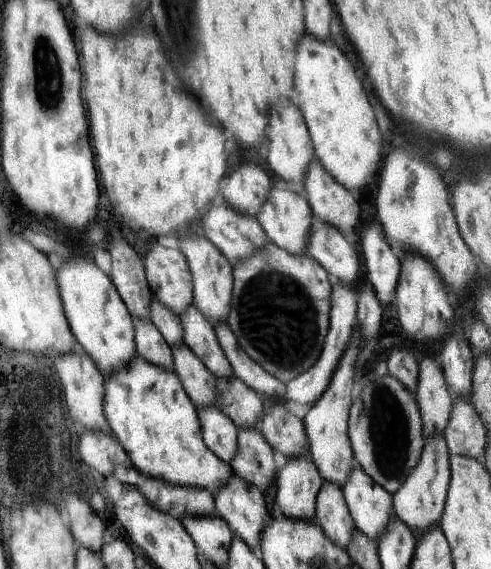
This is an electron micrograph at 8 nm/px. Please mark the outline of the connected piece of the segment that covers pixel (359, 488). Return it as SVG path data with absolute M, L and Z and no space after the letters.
M356 463L349 473L348 481L341 490L356 529L360 530L369 540L378 543L394 517L391 493L388 493L381 485L368 477L366 472Z

